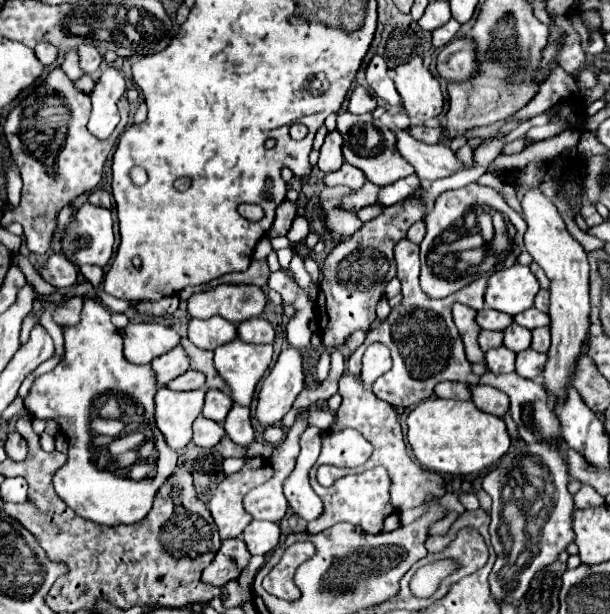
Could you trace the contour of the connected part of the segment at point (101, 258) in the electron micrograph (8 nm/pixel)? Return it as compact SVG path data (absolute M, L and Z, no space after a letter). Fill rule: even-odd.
M84 204L72 218L62 238L64 254L70 262L106 266L112 256L114 232L108 208Z

